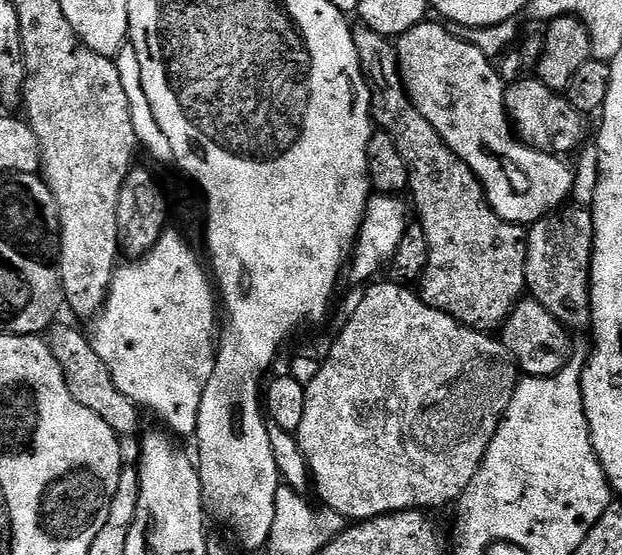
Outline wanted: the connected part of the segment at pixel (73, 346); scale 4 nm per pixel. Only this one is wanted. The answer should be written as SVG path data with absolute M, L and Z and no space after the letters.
M56 323L47 330L45 340L49 351L53 351L53 359L57 359L57 367L61 367L61 375L65 375L69 395L73 395L73 399L77 399L81 407L89 407L93 415L105 419L105 423L109 423L109 427L113 427L113 431L119 434L120 438L133 436L139 429L140 406L131 401L129 395L122 393L117 383L113 383L109 367L105 367L101 355L93 351L90 336L84 330L82 333L71 325Z

